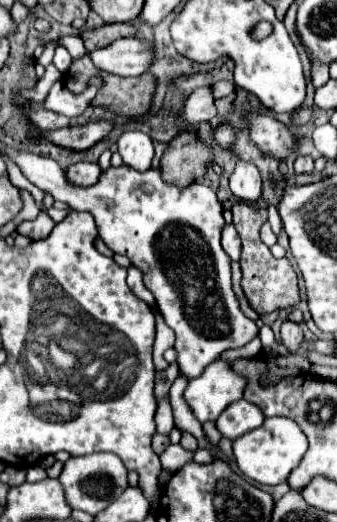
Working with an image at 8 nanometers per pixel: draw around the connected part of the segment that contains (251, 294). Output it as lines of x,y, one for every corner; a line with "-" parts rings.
244,202
234,204
232,208
232,216
234,216
234,226
240,234
242,240
242,256
240,256
240,266
242,266
242,288
244,294
250,302
250,306
258,312
258,314
266,314
272,310
286,310
298,304
298,280
296,280
296,272
290,266
290,262
286,258
274,258
270,254
270,248
260,240
260,226
268,220
266,208
258,208
254,206
246,206

